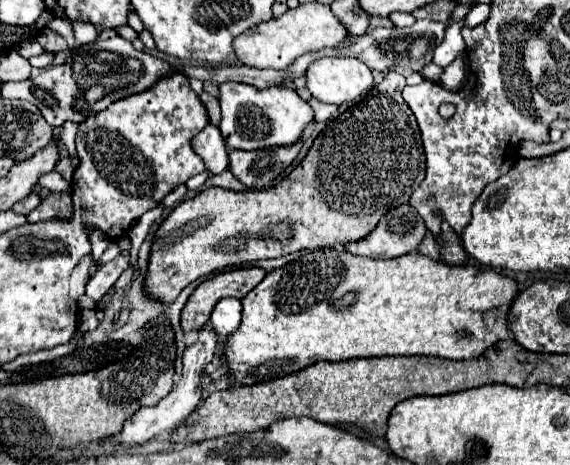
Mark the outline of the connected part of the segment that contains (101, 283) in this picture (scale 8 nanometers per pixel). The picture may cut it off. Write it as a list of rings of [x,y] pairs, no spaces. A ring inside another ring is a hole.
[[[121,236],[119,240],[115,240],[121,246],[121,256],[105,262],[103,266],[97,268],[97,272],[89,278],[87,286],[85,286],[85,294],[89,298],[93,298],[95,302],[101,300],[101,296],[115,284],[115,280],[121,276],[121,272],[129,266],[129,250],[131,250],[131,240],[127,236]]]

